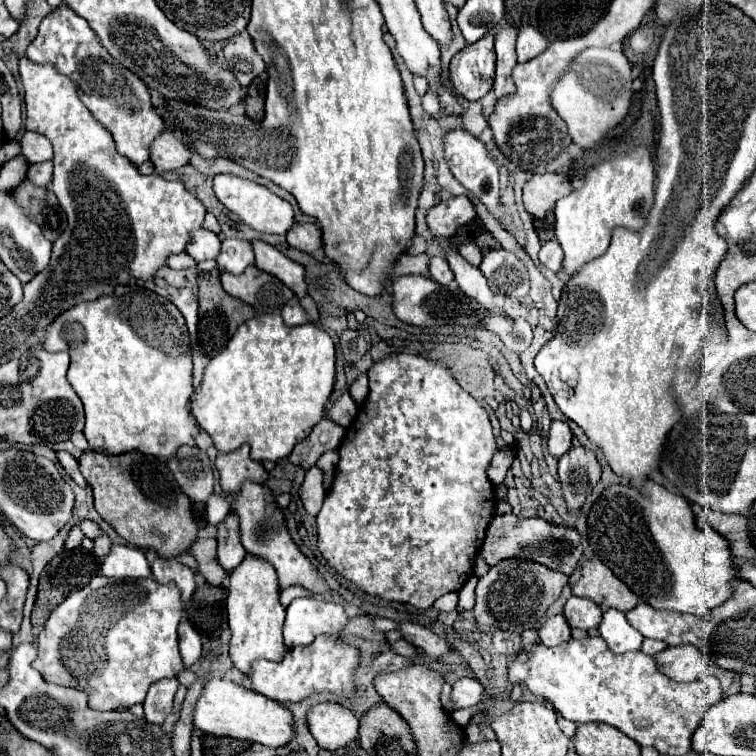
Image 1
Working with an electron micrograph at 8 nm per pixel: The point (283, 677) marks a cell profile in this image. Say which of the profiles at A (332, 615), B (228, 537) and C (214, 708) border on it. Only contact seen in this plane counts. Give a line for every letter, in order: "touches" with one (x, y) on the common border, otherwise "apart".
A: touches (313, 640)
B: apart
C: touches (264, 695)

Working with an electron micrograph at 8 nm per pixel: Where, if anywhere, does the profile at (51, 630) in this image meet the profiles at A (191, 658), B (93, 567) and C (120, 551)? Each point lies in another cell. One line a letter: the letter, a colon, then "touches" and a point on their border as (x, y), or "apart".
A: touches (178, 644)
B: touches (66, 597)
C: touches (124, 578)

